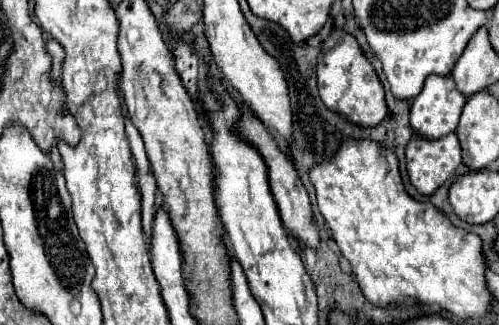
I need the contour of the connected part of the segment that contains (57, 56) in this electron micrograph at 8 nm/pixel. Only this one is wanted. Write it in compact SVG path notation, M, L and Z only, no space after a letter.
M48 40L48 52L52 56L52 78L60 80L62 62L64 62L64 48L56 40Z

